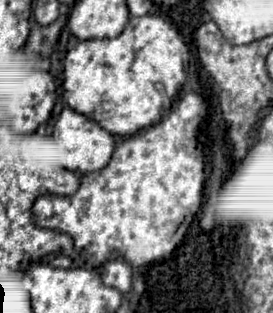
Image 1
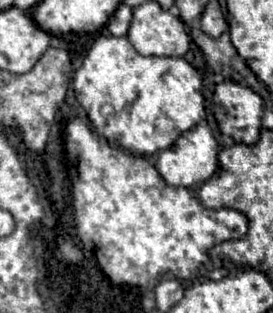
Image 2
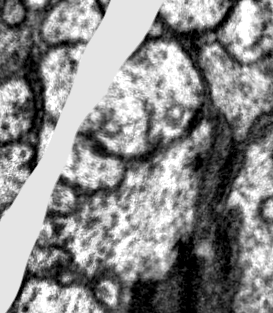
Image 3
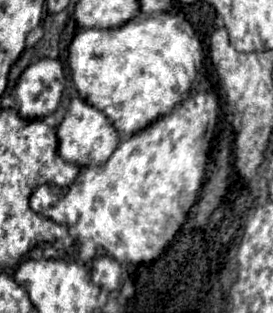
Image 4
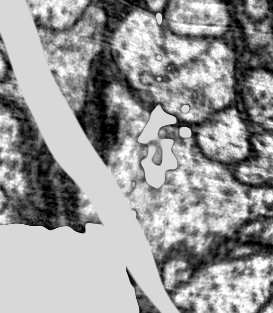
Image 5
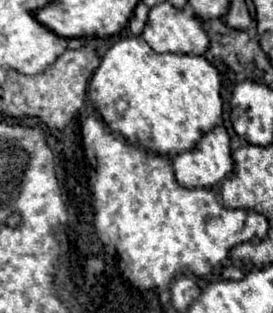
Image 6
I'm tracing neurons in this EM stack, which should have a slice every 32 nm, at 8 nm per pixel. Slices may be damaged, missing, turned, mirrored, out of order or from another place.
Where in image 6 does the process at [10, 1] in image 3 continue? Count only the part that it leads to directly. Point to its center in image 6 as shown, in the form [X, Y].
[238, 18]

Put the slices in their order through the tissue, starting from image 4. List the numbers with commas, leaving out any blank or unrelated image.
4, 1, 5, 2, 3, 6

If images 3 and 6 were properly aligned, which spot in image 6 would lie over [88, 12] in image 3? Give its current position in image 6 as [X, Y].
[157, 25]

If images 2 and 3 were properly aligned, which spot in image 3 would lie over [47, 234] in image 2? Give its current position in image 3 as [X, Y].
[224, 224]

